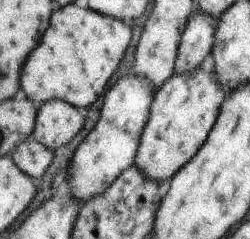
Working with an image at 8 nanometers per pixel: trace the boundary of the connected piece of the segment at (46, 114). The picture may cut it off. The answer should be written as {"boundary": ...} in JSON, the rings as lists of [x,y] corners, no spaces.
{"boundary":[[[55,99],[38,109],[33,138],[55,150],[67,146],[85,126],[85,113],[66,100]]]}

